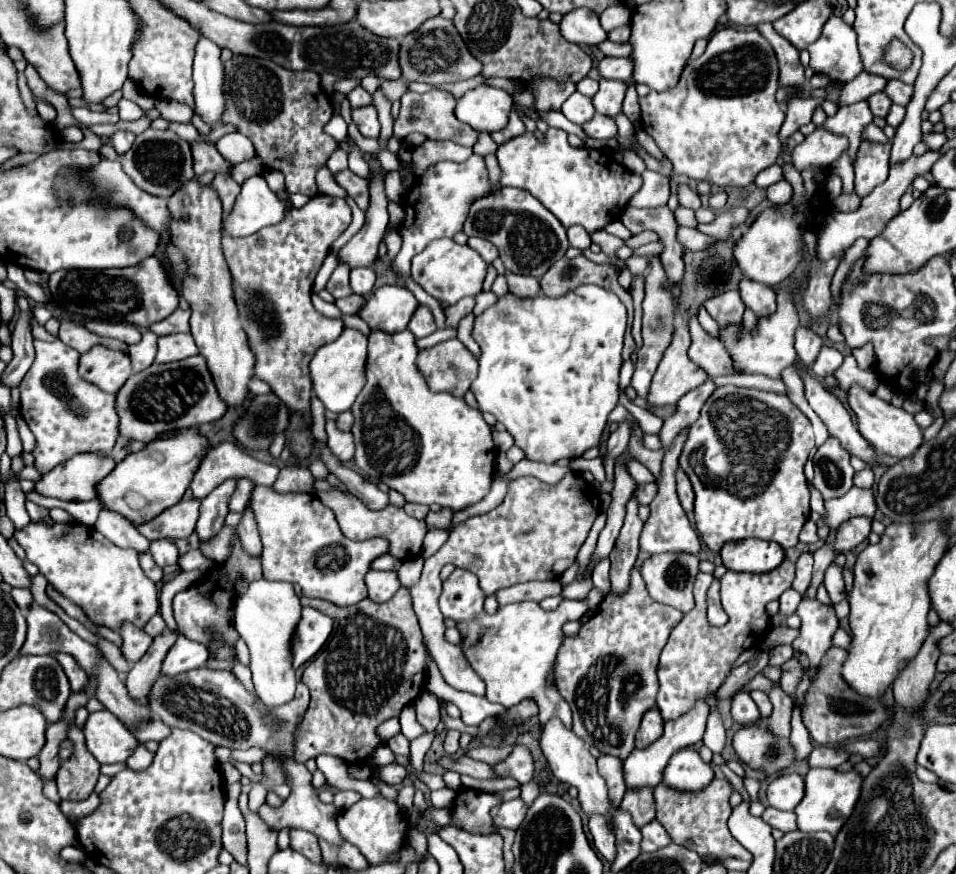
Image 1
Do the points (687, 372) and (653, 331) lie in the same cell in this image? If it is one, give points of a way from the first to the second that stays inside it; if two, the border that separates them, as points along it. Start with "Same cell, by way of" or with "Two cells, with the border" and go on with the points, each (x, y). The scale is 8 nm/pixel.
Two cells, with the border (646, 398), (653, 375), (667, 347), (670, 345), (676, 326)

